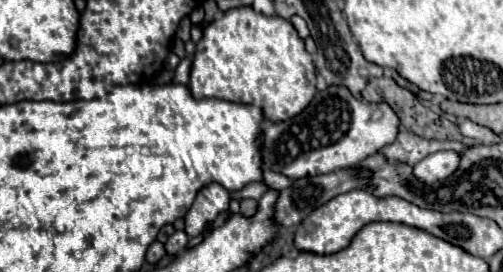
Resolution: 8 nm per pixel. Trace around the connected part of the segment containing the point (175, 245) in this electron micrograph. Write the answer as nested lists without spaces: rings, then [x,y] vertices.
[[[176,231],[174,235],[168,237],[168,241],[166,241],[166,251],[168,251],[170,255],[180,253],[180,251],[184,251],[186,243],[188,243],[188,235],[186,235],[184,231]]]

